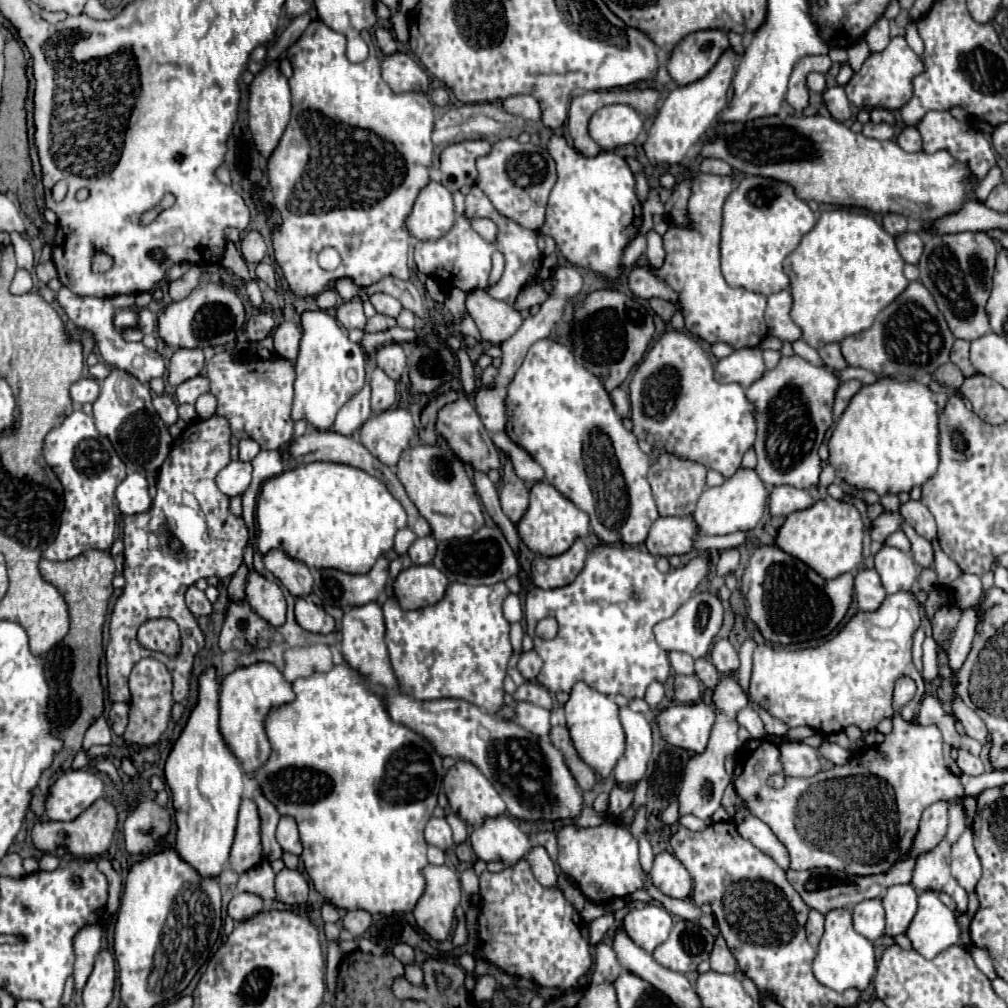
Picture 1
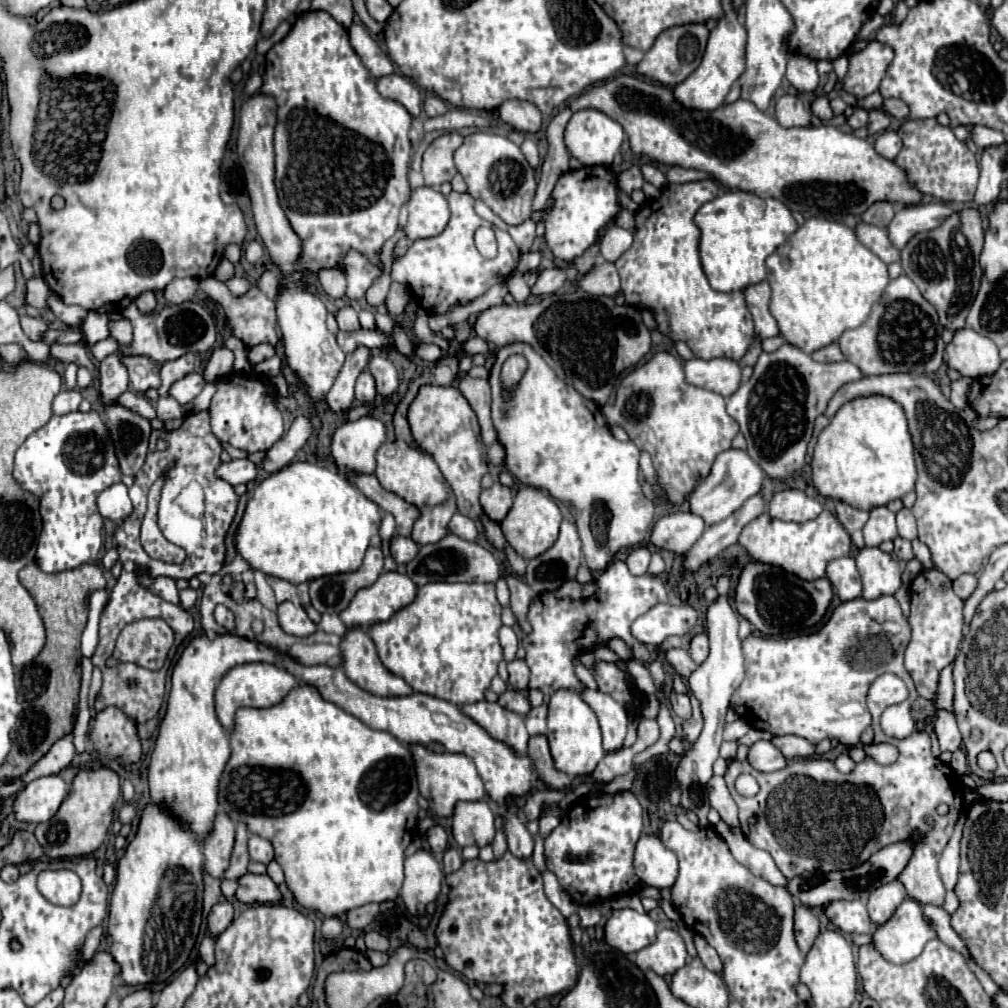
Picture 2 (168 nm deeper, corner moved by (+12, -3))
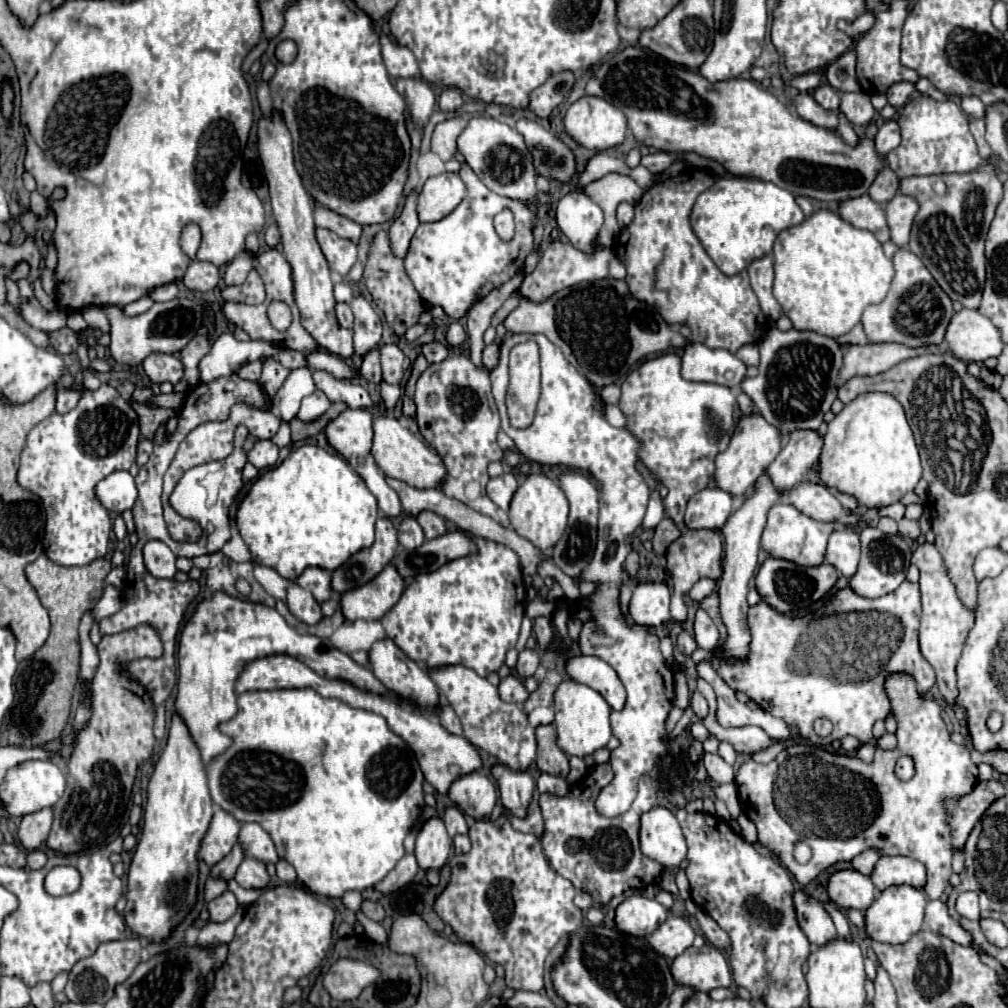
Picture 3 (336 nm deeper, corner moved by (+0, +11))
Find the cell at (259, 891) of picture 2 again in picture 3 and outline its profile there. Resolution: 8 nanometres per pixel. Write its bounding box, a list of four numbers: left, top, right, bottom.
[234,857,270,889]

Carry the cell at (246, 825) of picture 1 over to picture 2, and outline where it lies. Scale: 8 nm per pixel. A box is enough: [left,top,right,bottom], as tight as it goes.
[204,811,234,879]

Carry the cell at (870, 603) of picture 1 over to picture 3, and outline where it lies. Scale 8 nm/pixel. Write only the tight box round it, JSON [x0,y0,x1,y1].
[826,529,860,577]

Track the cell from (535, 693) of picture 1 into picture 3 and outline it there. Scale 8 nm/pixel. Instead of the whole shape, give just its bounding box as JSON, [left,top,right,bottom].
[498,675,528,703]

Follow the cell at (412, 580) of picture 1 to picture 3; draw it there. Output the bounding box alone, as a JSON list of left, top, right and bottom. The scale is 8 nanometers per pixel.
[340,565,404,621]

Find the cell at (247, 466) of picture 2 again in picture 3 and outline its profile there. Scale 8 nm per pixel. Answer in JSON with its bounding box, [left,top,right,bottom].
[248,441,278,469]

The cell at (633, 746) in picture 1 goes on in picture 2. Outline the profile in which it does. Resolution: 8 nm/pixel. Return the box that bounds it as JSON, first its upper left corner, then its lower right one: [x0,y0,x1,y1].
[580,689,628,753]

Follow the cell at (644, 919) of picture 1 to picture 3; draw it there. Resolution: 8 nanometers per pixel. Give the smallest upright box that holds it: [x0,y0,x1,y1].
[616,895,668,937]

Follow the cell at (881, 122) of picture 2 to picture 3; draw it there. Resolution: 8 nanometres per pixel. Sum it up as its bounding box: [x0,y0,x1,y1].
[886,81,916,107]

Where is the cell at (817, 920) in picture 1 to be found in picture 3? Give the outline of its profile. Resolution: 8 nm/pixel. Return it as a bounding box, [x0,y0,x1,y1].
[792,891,838,947]

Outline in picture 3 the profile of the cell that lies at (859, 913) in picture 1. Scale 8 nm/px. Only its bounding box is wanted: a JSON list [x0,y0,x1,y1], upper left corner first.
[826,869,876,909]

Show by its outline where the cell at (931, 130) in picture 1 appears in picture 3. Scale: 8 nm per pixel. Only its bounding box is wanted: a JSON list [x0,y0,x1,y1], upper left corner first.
[886,95,982,177]

